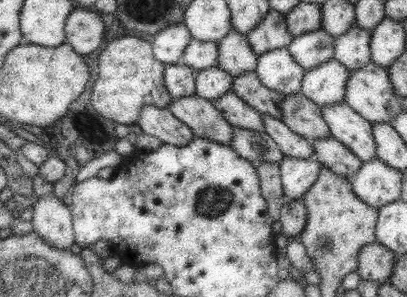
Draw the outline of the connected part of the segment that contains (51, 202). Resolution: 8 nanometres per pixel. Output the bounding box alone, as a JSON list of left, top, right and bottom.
[31,193,75,251]

